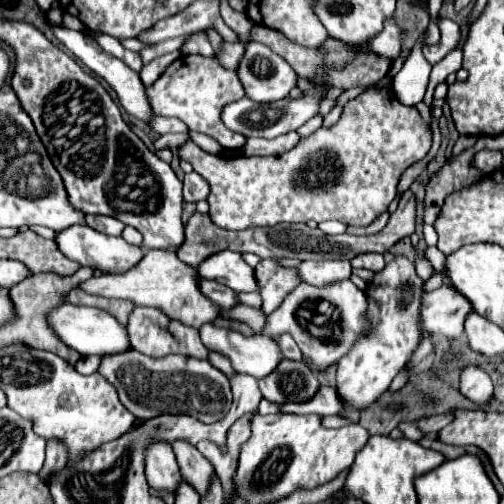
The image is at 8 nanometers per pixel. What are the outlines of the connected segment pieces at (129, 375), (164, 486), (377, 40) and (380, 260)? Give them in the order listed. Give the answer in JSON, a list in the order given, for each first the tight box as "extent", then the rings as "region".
[{"extent":[99,349,231,423],"region":[[[135,349],[119,355],[107,355],[101,361],[99,373],[113,383],[121,403],[137,417],[151,419],[163,413],[185,413],[201,423],[219,421],[231,403],[229,379],[215,369],[207,359],[193,359],[183,355],[167,355],[151,359]]]},{"extent":[145,443,181,495],"region":[[[155,443],[147,449],[145,473],[153,489],[161,489],[171,495],[177,493],[177,483],[181,483],[181,471],[177,467],[177,457],[173,455],[171,445]]]},{"extent":[361,19,401,59],"region":[[[395,19],[385,21],[385,29],[377,37],[373,37],[371,43],[367,43],[361,49],[389,57],[389,59],[397,59],[397,55],[401,51],[401,35],[399,35],[399,27],[397,27]]]},{"extent":[351,253,385,271],"region":[[[361,253],[351,259],[353,267],[365,267],[371,271],[379,271],[385,265],[385,255],[383,253]]]}]

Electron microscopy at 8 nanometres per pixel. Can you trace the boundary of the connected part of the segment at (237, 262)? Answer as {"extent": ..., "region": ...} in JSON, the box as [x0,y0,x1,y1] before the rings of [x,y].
{"extent":[197,251,259,293],"region":[[[219,251],[205,259],[197,269],[205,279],[215,279],[239,293],[259,291],[253,267],[249,267],[235,251]]]}

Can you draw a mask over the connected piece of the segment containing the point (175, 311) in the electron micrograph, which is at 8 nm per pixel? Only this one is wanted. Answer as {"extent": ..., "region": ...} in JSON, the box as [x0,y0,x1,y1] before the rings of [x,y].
{"extent":[77,251,221,329],"region":[[[147,251],[145,257],[127,273],[97,275],[79,283],[77,287],[81,287],[89,295],[131,301],[135,307],[159,307],[169,317],[179,319],[195,329],[199,329],[199,325],[207,321],[215,321],[215,317],[221,313],[221,307],[217,307],[217,303],[205,299],[205,295],[197,291],[197,269],[189,267],[187,263],[181,263],[181,259],[177,259],[177,253],[173,251]]]}

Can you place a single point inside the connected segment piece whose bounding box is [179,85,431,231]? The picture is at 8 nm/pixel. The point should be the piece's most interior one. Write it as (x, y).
(377, 138)

